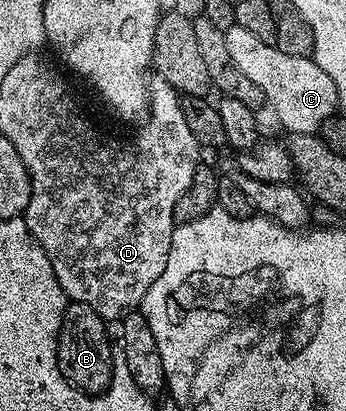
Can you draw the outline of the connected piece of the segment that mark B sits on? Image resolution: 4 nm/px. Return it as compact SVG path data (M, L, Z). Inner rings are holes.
M77 301L65 304L64 322L56 340L56 362L65 381L84 393L105 393L112 382L114 345L108 342L108 329L104 325L107 325L105 318L100 317L94 307L86 307L86 303Z

